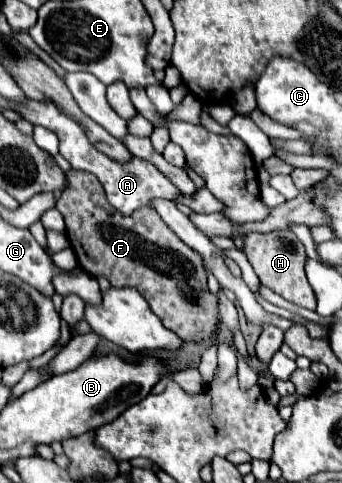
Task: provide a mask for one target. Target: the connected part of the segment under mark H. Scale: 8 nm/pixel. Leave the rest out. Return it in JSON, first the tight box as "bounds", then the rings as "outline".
{"bounds":[245,229,315,311],"outline":[[[279,229],[269,233],[249,233],[249,237],[245,237],[245,255],[253,265],[261,285],[269,287],[271,291],[279,293],[281,297],[285,297],[295,305],[301,305],[311,311],[315,309],[315,295],[313,295],[313,289],[309,289],[309,283],[305,277],[305,261],[307,261],[305,247],[295,237],[293,231]]]}

